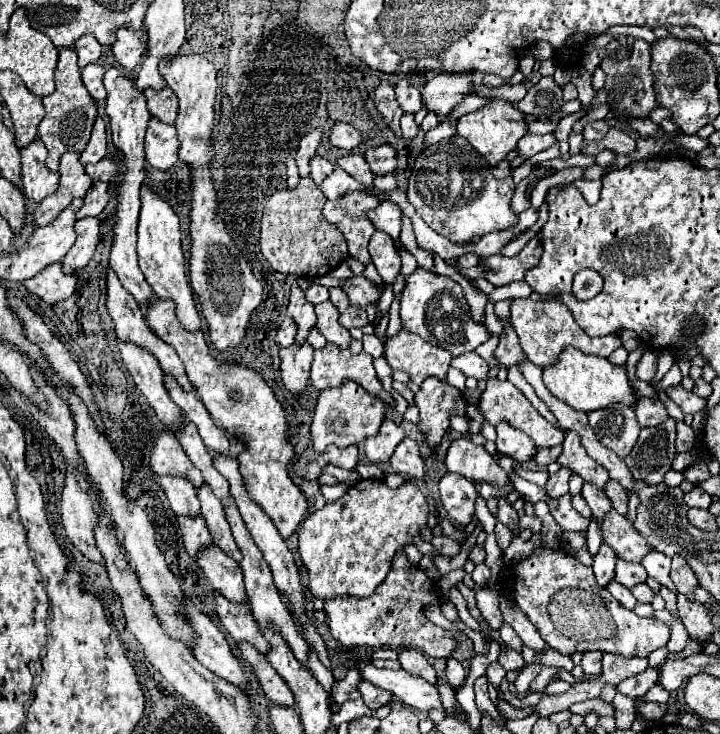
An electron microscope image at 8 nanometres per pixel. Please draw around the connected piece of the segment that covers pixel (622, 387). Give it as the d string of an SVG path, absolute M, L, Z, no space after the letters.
M565 349L561 353L561 361L557 365L543 369L543 383L557 399L561 399L569 407L585 411L585 413L601 409L601 407L609 407L615 403L623 403L623 405L637 403L637 397L635 397L633 387L629 385L625 367L611 365L603 357L593 357L593 355L589 357L575 349Z

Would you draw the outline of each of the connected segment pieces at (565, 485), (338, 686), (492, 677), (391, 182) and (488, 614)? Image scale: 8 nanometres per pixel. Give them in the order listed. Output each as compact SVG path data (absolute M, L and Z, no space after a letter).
M561 467L557 473L553 473L545 485L545 491L549 497L559 497L569 493L569 479L571 479L573 471L569 467Z
M351 667L347 677L333 685L333 699L339 705L343 705L349 699L361 699L361 693L359 693L359 683L361 681L363 681L363 677L361 677L359 667Z
M494 661L488 666L485 675L489 683L492 684L496 690L499 690L501 681L504 676L506 676L506 673L506 670L499 664L499 662Z
M383 175L383 177L377 177L375 179L375 187L383 193L391 193L397 189L397 181L395 181L395 175Z
M483 587L475 593L476 605L483 617L494 630L499 630L504 623L502 613L499 608L500 594L493 589Z

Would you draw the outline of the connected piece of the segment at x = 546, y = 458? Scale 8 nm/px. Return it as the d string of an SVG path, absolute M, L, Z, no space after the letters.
M561 445L551 447L551 449L541 449L541 447L537 447L537 449L535 449L535 463L537 463L539 467L547 467L551 461L557 461L559 453L561 453Z

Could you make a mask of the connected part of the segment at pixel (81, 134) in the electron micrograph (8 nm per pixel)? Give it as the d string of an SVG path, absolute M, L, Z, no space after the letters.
M61 47L59 49L59 65L55 71L55 91L47 97L43 97L45 105L45 119L39 123L39 137L45 143L49 155L47 155L47 167L57 171L59 159L65 151L81 153L89 141L93 121L97 117L97 107L89 91L85 91L85 85L81 81L81 67L77 65L77 51L73 47Z

